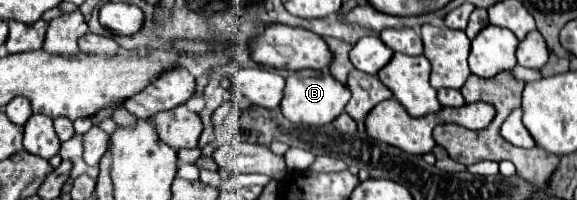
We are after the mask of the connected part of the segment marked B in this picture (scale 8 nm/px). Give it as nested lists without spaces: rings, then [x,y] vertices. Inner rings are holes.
[[[301,69],[301,71],[289,73],[289,77],[287,77],[285,97],[281,101],[281,111],[293,123],[327,125],[327,123],[331,123],[335,117],[339,117],[343,113],[349,99],[351,99],[349,89],[341,81],[337,81],[329,71]]]

